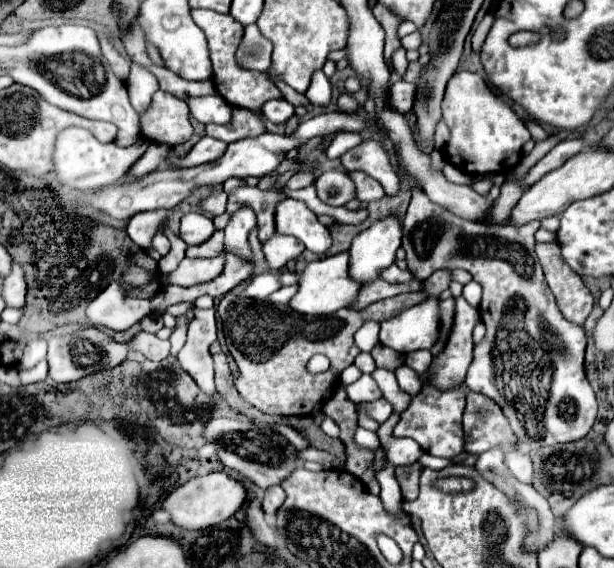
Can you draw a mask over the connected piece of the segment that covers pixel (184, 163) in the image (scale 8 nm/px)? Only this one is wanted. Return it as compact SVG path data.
M203 136L187 156L183 158L177 158L173 154L173 150L167 154L167 162L169 164L177 164L181 168L193 168L193 166L201 166L201 164L209 164L209 162L215 162L221 158L223 150L227 150L227 142L219 142L219 140L213 140L209 136Z

